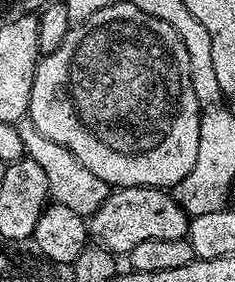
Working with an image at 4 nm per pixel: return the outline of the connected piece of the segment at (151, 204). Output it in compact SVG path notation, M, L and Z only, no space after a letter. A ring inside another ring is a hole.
M120 186L110 194L89 218L89 234L92 239L115 256L130 255L137 244L145 240L177 240L188 237L189 216L166 189L157 186Z

